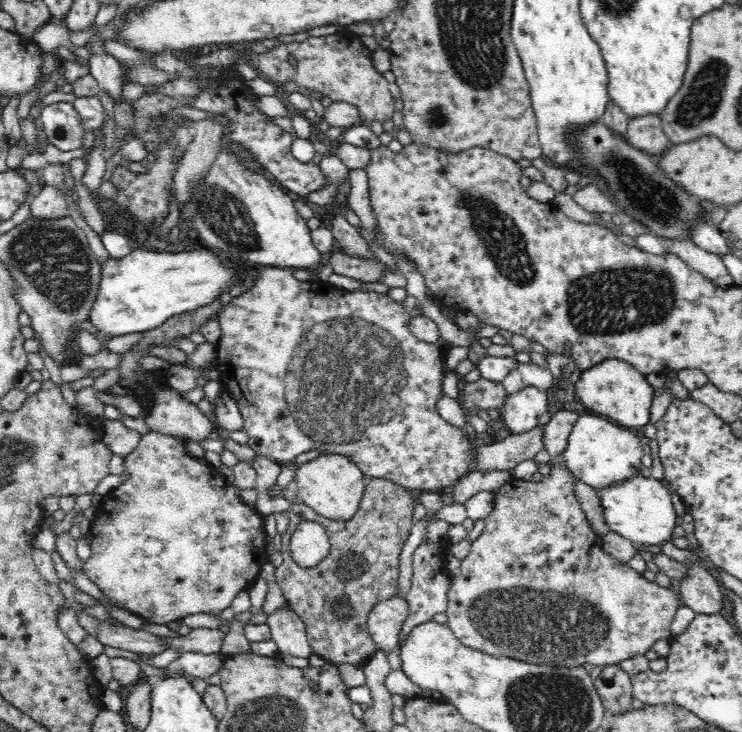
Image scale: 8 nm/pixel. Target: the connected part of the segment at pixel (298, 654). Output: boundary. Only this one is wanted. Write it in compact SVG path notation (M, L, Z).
M289 605L271 612L266 623L271 630L271 639L278 645L279 655L286 653L296 658L308 659L313 654L306 639L308 634L304 621Z

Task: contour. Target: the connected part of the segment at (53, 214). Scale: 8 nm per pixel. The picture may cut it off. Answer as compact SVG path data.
M52 185L45 186L30 200L30 212L34 218L50 220L68 216L68 207L62 191Z

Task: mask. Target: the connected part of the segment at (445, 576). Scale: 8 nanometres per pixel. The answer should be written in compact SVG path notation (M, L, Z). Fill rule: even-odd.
M430 518L426 538L424 538L423 543L418 546L413 555L414 575L411 579L412 587L410 588L410 592L405 597L407 600L406 603L408 603L408 614L404 620L404 624L402 624L402 632L398 636L400 640L406 639L406 636L409 636L414 626L432 620L435 614L446 612L448 592L453 579L449 570L446 568L446 557L450 555L450 553L446 553L446 550L450 550L450 546L452 546L450 539L448 539L448 528L450 528L450 524L446 520Z

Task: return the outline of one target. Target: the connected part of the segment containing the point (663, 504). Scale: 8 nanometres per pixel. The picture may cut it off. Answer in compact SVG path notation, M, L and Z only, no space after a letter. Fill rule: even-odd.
M632 476L620 484L610 484L606 488L596 489L600 493L603 515L607 526L614 533L632 543L646 546L658 546L673 541L674 529L680 525L681 519L676 515L672 505L671 492L654 477Z

